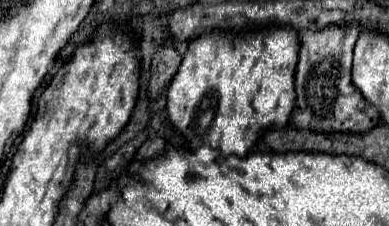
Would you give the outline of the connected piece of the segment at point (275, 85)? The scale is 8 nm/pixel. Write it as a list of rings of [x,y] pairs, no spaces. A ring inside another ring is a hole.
[[[290,27],[226,35],[206,33],[188,45],[178,75],[168,87],[168,119],[186,137],[210,143],[228,155],[248,155],[266,127],[284,127],[294,107],[294,69],[298,63],[298,33]]]

